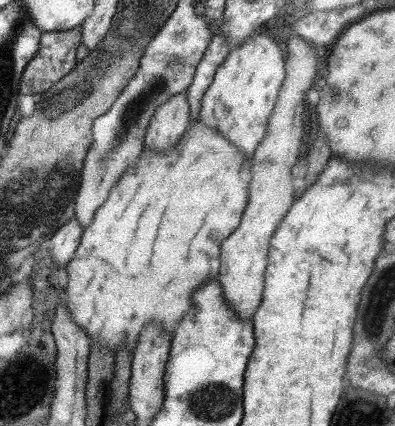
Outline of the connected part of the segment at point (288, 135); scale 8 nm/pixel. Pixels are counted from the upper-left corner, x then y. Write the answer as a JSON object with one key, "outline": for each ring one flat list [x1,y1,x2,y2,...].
{"outline":[[295,34,295,38,287,39,285,46,288,52,284,62,285,78,283,78,283,82,281,82,281,86,277,90,277,98,275,104,273,104,273,110,271,110,271,114,267,118,265,136,255,146,255,150,253,150,250,158,251,180,248,186,247,204,242,212,237,228,220,242,220,267,217,279,219,279,219,285,221,285,223,297,225,297,225,303,229,305,229,309,233,309,233,313,237,315,237,319,240,322,246,322,247,319,251,322,255,309,261,303,269,239,272,238,277,224,281,222,281,219,294,201,293,193,295,192,291,185,293,176,290,170,295,164,295,160,297,160,299,145,303,135,303,99,305,99,305,93,317,78,315,72,317,72,317,52,319,50,313,48,309,42,305,42,299,36,297,38,297,34]]}

